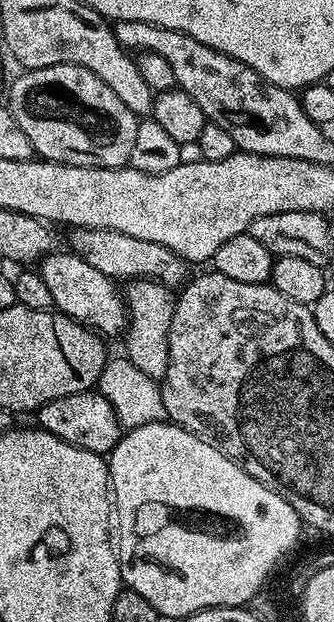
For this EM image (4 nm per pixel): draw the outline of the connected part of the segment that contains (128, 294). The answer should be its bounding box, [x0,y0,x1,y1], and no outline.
[123,279,174,381]

